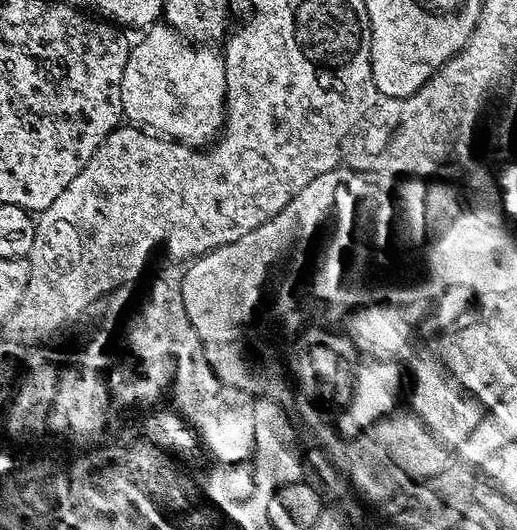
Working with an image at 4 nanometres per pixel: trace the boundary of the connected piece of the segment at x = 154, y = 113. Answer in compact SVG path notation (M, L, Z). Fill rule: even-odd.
M154 23L129 50L121 80L121 112L126 122L183 145L205 147L220 134L225 123L225 58L209 43L194 43L169 25Z

